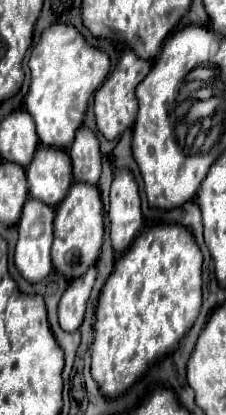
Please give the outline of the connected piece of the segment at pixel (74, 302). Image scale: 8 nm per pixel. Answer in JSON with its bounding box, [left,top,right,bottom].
[58,269,96,333]

